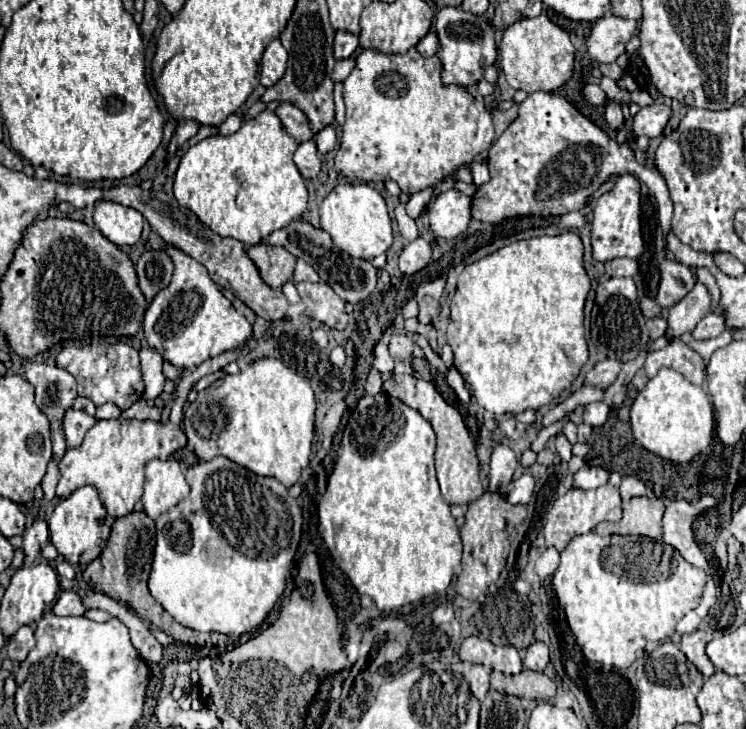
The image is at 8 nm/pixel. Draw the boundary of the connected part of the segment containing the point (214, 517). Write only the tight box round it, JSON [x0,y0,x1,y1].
[149,456,301,636]

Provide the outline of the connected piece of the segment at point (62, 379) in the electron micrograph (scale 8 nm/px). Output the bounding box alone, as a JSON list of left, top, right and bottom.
[29,362,77,500]

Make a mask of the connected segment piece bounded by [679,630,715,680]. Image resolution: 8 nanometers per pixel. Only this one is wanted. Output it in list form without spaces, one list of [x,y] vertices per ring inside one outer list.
[[[695,630],[691,634],[685,634],[681,638],[681,652],[697,666],[697,670],[703,674],[703,678],[707,680],[713,672],[715,672],[715,666],[713,662],[709,660],[709,656],[705,654],[707,646],[707,634],[703,630]]]

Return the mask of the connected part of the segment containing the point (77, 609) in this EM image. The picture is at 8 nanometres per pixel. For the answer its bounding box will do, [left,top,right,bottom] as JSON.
[53,590,86,616]

